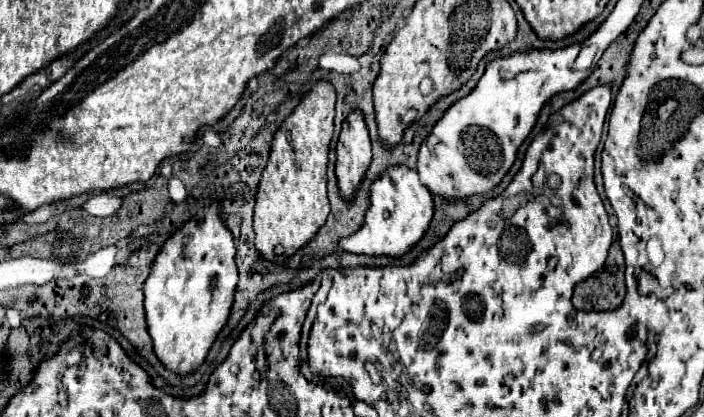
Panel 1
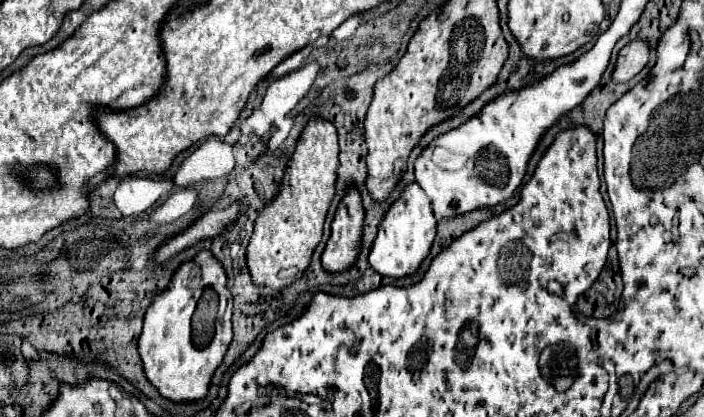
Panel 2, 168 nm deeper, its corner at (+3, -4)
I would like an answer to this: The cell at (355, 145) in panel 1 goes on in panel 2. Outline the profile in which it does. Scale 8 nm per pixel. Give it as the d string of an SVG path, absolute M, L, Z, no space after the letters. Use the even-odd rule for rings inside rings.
M349 184L345 190L345 196L339 202L331 238L327 240L325 254L323 254L323 266L325 270L341 272L351 268L351 264L357 258L357 242L361 240L361 226L363 226L363 204L359 188Z

